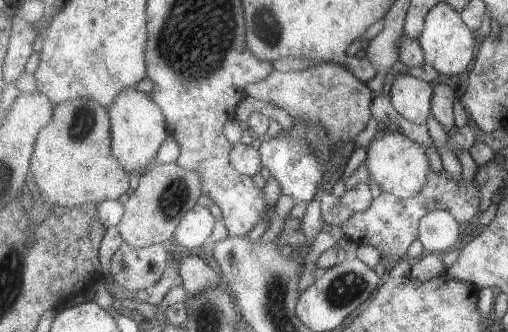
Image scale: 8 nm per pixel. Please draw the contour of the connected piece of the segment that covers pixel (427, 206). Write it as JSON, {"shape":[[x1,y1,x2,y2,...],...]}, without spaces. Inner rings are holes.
{"shape":[[442,171,442,173,433,172,429,176,426,187,423,187,418,195,411,198,401,198,382,191,376,197,369,209,363,212,354,212,345,223,341,225,344,235,357,245,370,244,377,247,385,257,385,263,389,266,395,262,407,258,409,245,419,239,419,221,439,209,445,209,457,217,457,221,462,227,473,221,473,217,481,210,481,197,479,185,475,180,457,181,451,173]]}

